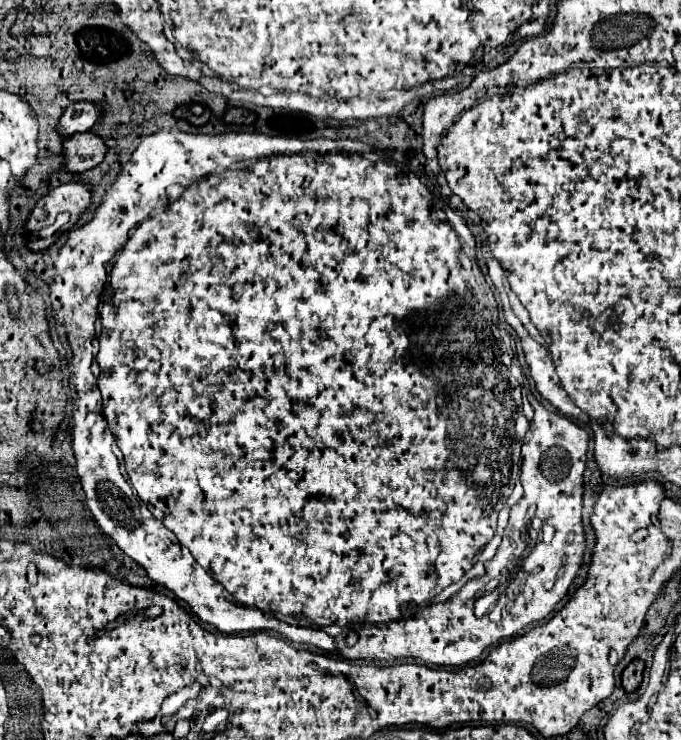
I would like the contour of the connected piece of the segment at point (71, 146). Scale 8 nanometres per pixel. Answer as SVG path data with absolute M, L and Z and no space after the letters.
M91 131L75 133L67 141L63 141L63 163L69 173L83 173L93 169L103 161L105 153L107 147L103 139Z

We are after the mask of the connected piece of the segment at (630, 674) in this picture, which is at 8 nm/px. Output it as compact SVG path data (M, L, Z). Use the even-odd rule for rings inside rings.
M635 659L635 661L631 661L631 665L627 665L627 669L621 675L623 689L627 693L637 691L637 687L641 685L641 679L643 679L643 661L641 659Z

